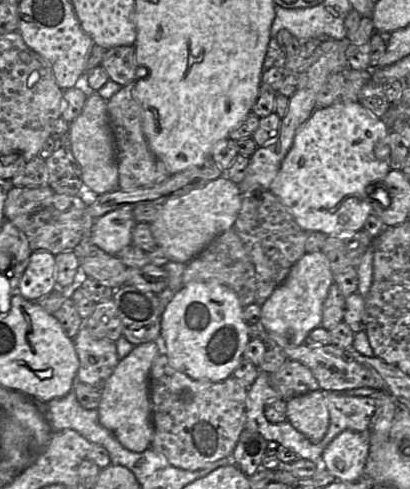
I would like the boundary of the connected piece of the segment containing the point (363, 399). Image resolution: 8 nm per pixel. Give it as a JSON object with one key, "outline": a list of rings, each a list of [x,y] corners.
{"outline":[[[322,391],[330,415],[328,430],[316,445],[311,445],[312,452],[322,457],[326,447],[344,430],[353,430],[357,432],[368,432],[371,418],[377,408],[377,400],[368,396],[349,396],[338,391]]]}

